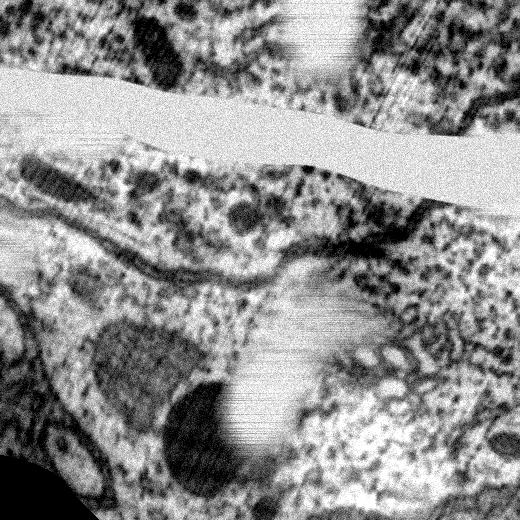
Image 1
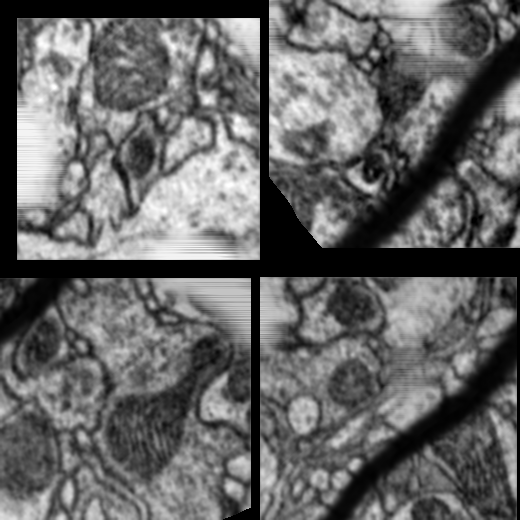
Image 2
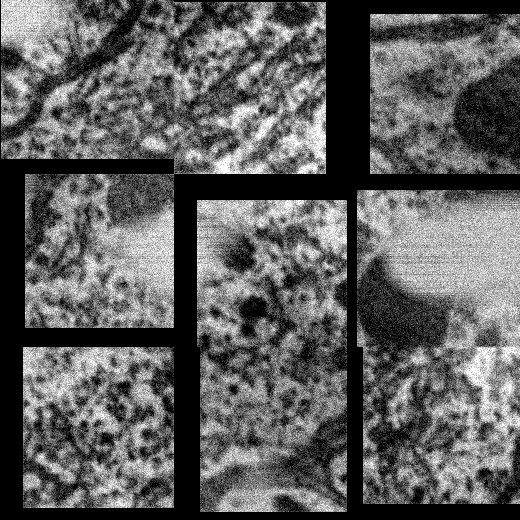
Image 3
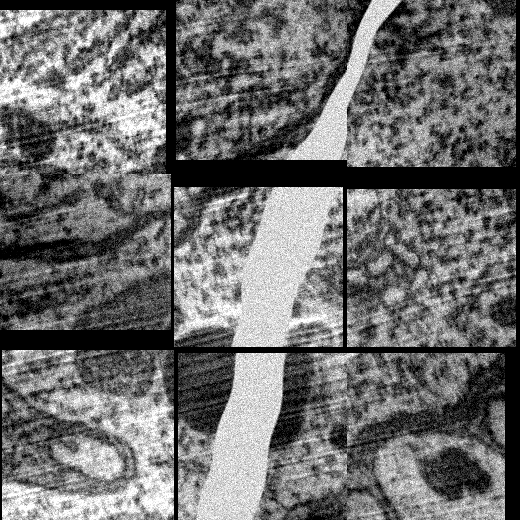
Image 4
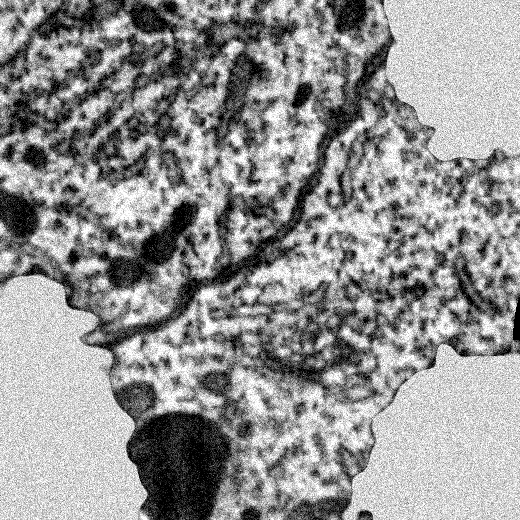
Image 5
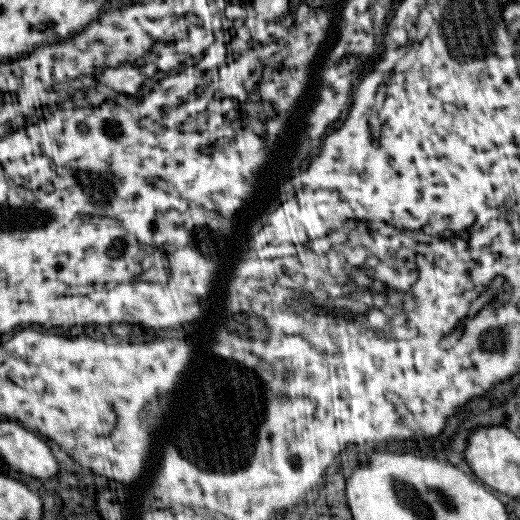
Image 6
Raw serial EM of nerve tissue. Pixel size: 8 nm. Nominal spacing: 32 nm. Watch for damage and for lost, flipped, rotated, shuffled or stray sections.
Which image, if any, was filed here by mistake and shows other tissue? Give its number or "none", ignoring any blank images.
2

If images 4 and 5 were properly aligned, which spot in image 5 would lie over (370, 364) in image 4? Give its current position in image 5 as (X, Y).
(307, 450)

